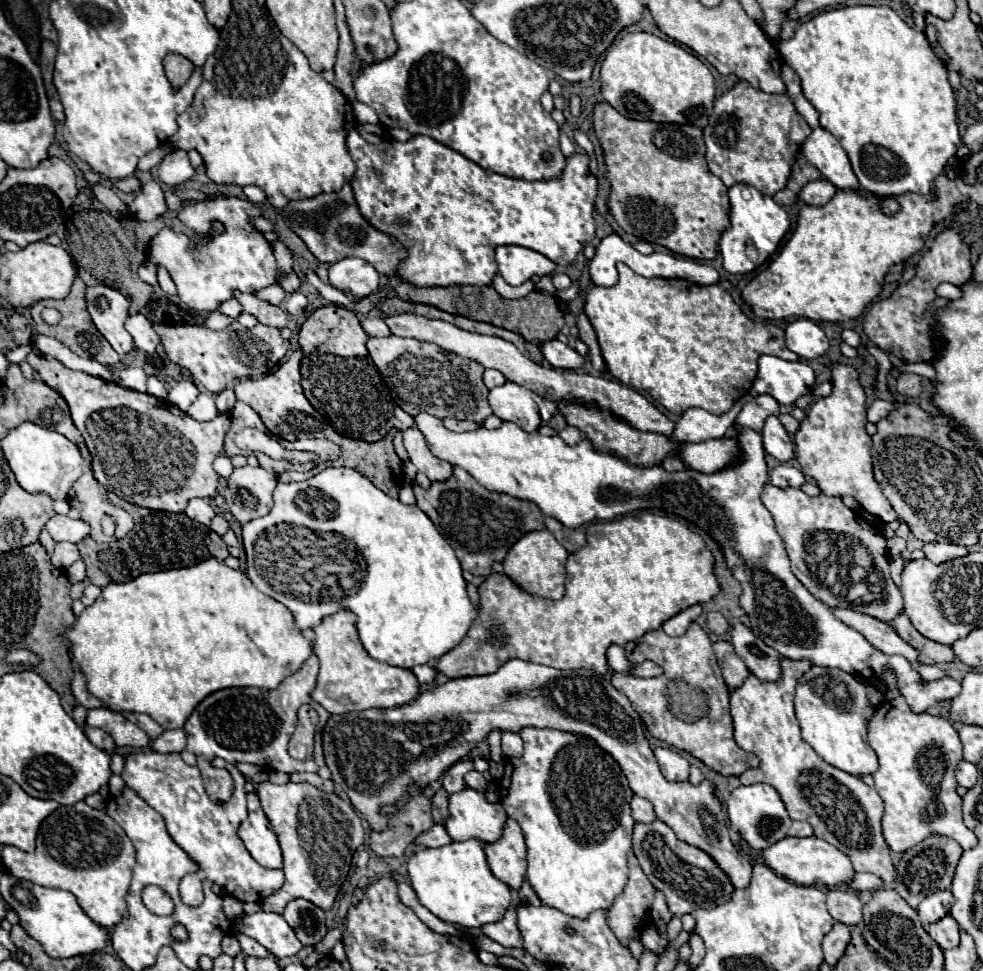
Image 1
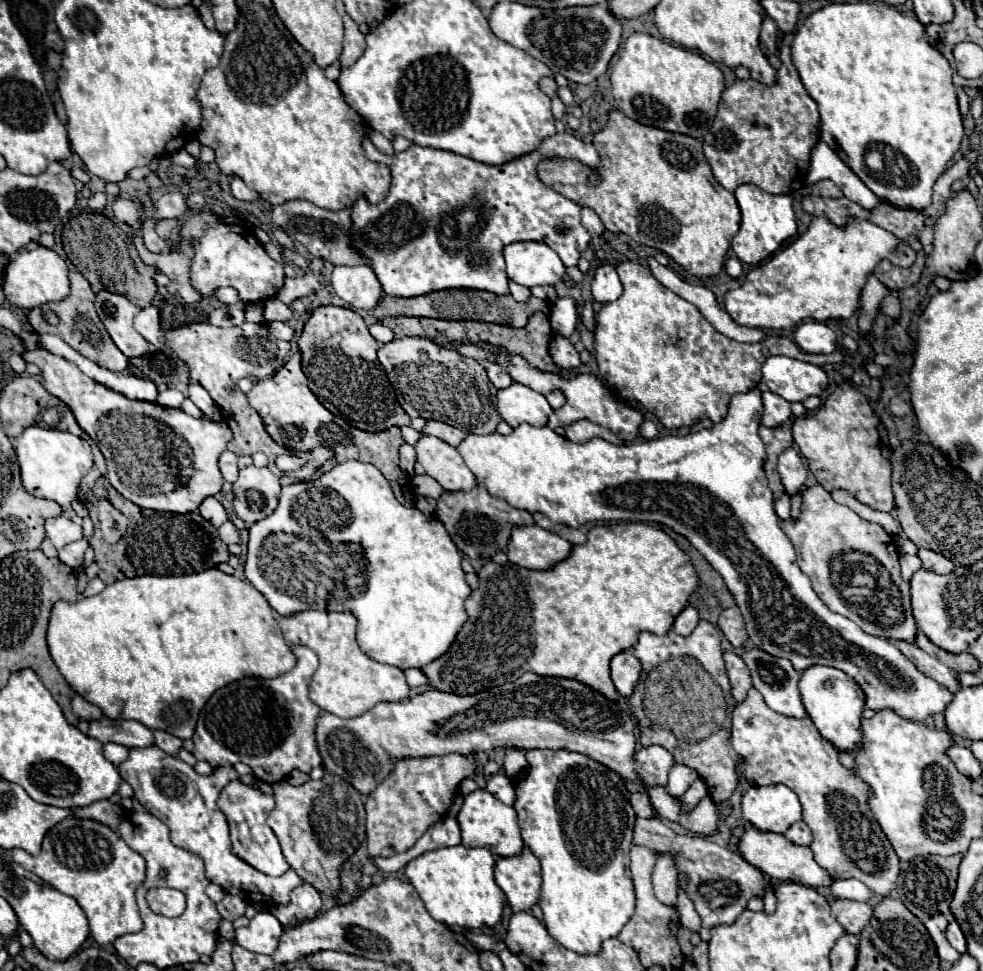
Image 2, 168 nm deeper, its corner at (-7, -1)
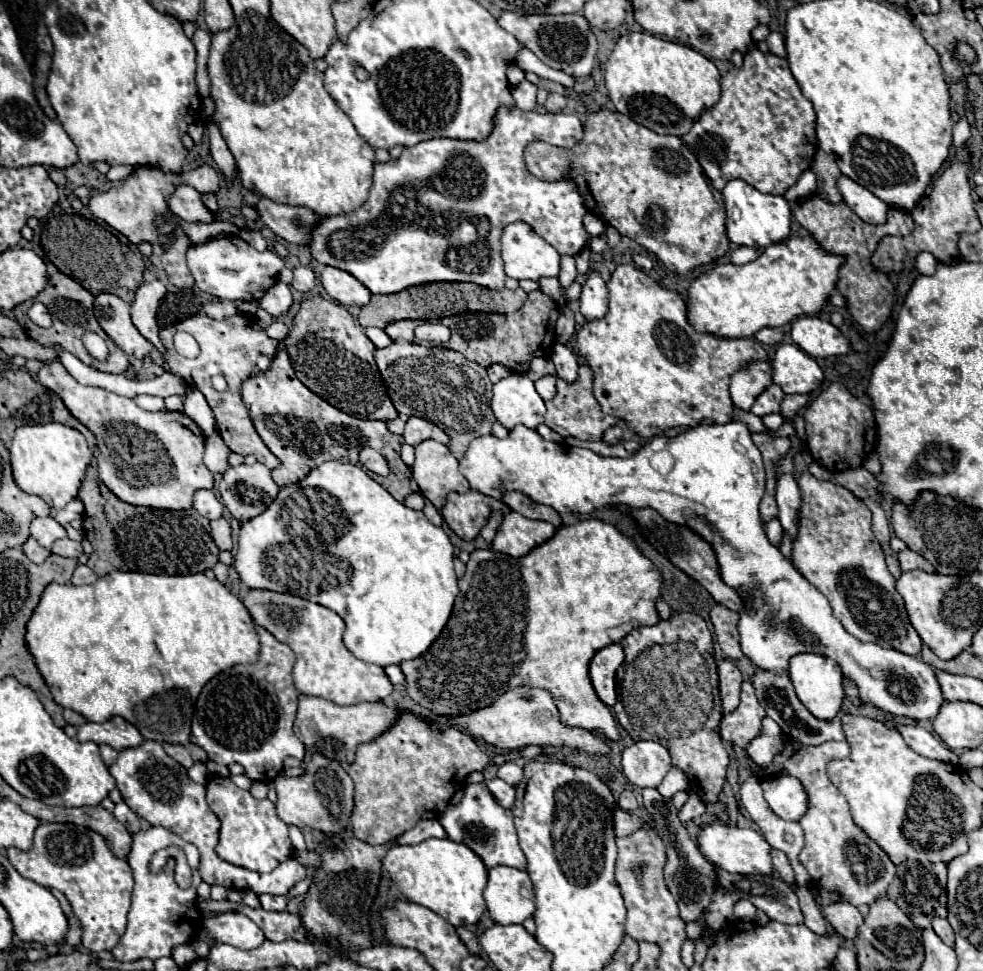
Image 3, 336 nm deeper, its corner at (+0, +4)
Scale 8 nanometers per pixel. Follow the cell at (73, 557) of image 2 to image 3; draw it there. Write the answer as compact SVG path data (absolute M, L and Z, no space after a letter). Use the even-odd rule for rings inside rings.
M63 538L63 540L57 540L51 548L53 554L59 554L59 556L79 556L83 552L81 544L75 542L75 540L69 540L69 538Z

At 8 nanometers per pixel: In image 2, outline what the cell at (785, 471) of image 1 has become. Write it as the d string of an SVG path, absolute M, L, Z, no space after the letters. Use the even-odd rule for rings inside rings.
M786 491L776 499L774 509L776 509L776 515L778 515L780 519L788 519L788 517L790 517L790 497L788 497Z

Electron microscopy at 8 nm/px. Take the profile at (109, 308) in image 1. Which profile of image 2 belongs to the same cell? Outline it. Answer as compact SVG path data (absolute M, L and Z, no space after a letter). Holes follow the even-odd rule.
M110 291L96 293L96 311L116 347L128 357L140 357L148 351L146 339L134 329L134 315L140 311L124 295Z

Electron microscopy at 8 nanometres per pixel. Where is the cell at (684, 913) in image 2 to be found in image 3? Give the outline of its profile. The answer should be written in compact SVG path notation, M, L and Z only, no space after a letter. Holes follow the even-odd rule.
M689 790L689 802L679 810L679 816L681 816L681 822L687 824L691 818L695 816L701 816L705 812L705 804L699 800L699 796L695 792Z

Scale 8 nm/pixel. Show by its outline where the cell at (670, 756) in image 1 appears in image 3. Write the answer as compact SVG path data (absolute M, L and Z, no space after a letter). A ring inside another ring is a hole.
M671 768L667 776L663 778L663 782L657 786L657 792L665 798L673 798L673 794L677 794L679 790L687 790L687 788L689 788L687 776L679 768Z

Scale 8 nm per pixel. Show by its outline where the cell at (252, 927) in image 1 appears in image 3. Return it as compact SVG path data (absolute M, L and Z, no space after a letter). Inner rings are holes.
M239 912L209 916L203 920L203 926L215 938L215 942L231 944L241 950L253 950L261 946L265 940L261 928L257 928L253 920L249 920L247 916L241 916Z

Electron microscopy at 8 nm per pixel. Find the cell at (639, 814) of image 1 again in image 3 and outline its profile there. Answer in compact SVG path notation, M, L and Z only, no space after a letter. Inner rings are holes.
M623 790L621 792L621 796L619 796L619 808L627 810L627 812L637 810L637 800L635 800L635 794L631 790Z

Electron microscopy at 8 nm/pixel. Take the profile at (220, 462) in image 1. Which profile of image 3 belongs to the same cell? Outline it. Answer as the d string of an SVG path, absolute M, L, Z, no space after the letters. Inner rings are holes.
M217 432L205 436L205 464L211 472L225 472L227 464L227 456L229 456L229 448L225 446L225 442L221 440L221 436L217 436Z

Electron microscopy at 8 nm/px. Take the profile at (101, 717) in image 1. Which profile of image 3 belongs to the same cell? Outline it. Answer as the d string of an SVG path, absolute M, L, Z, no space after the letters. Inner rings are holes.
M119 716L105 720L101 724L87 722L79 728L77 734L79 742L95 742L95 744L107 744L115 750L135 748L143 742L143 736L133 728L127 720L121 720Z

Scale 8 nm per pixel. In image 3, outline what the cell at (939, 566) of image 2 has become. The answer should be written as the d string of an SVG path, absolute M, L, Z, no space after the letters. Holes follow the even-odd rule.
M903 550L899 552L899 564L901 564L901 570L907 572L907 570L923 570L923 572L933 572L933 566L917 552L913 550Z

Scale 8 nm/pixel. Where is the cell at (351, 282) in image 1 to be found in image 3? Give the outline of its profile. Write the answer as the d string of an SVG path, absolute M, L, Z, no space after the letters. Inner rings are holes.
M325 266L325 270L321 272L321 284L327 290L327 294L343 306L361 308L369 304L371 292L355 276L351 276L345 270Z

